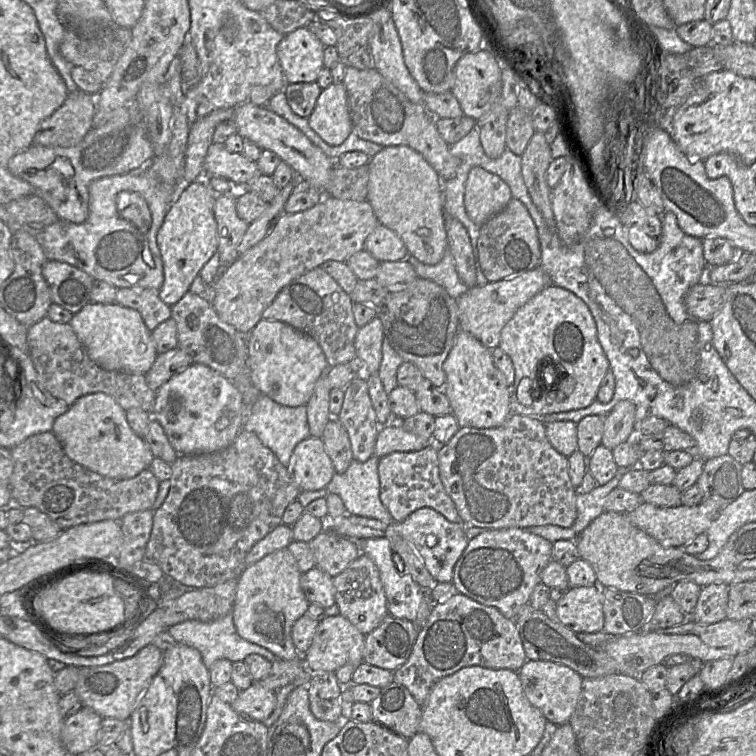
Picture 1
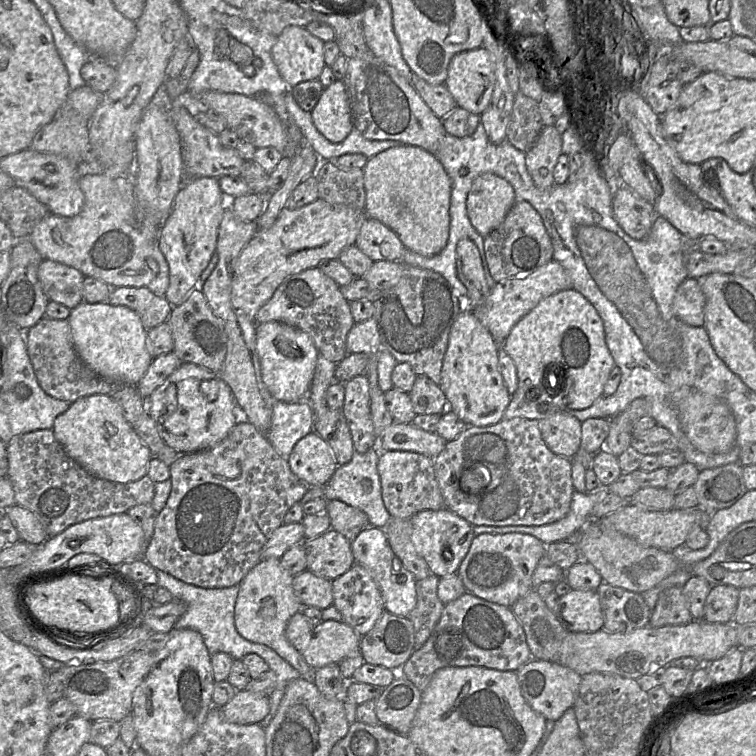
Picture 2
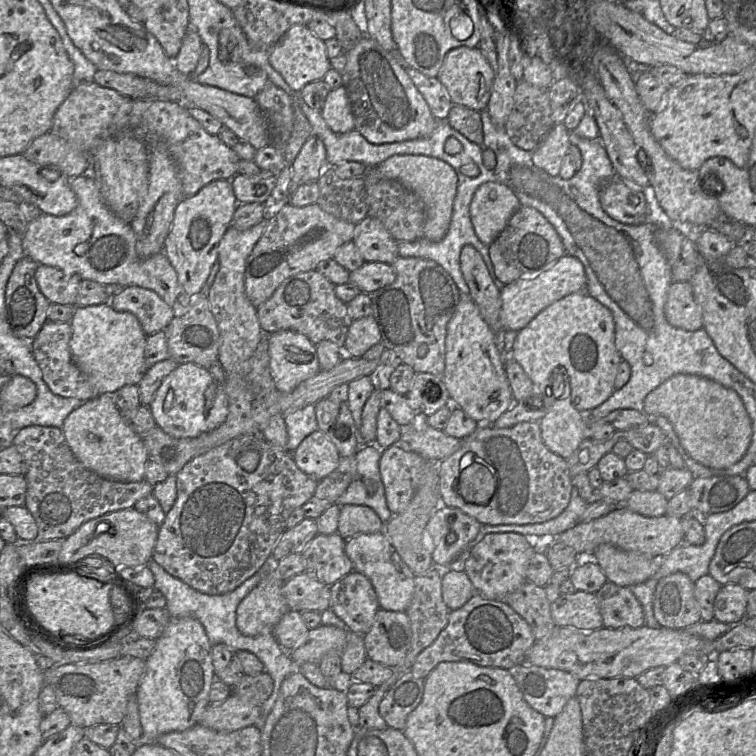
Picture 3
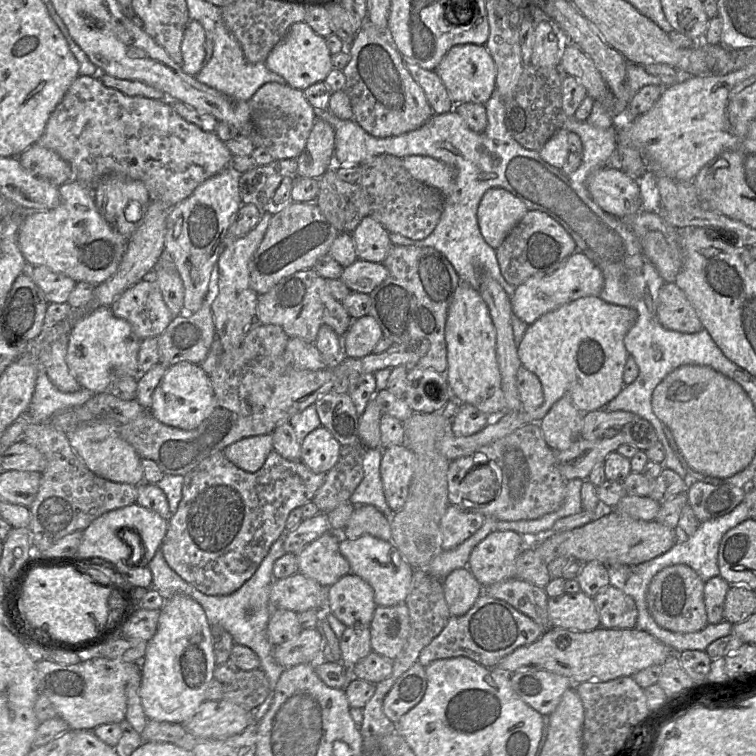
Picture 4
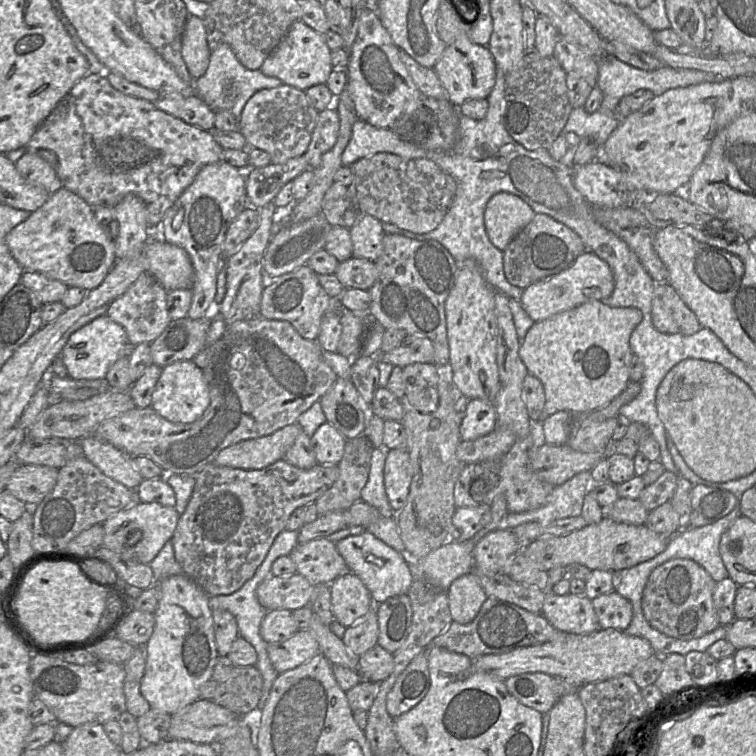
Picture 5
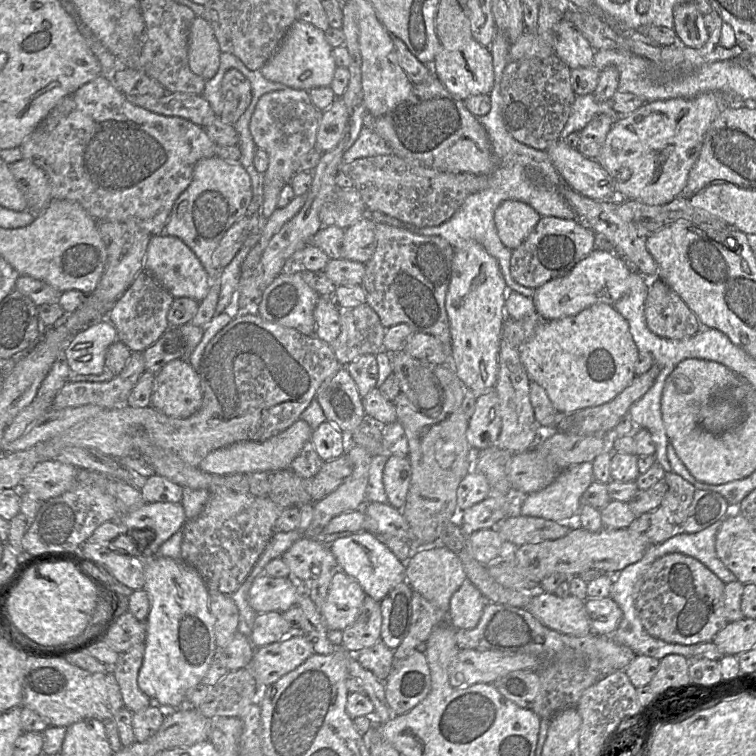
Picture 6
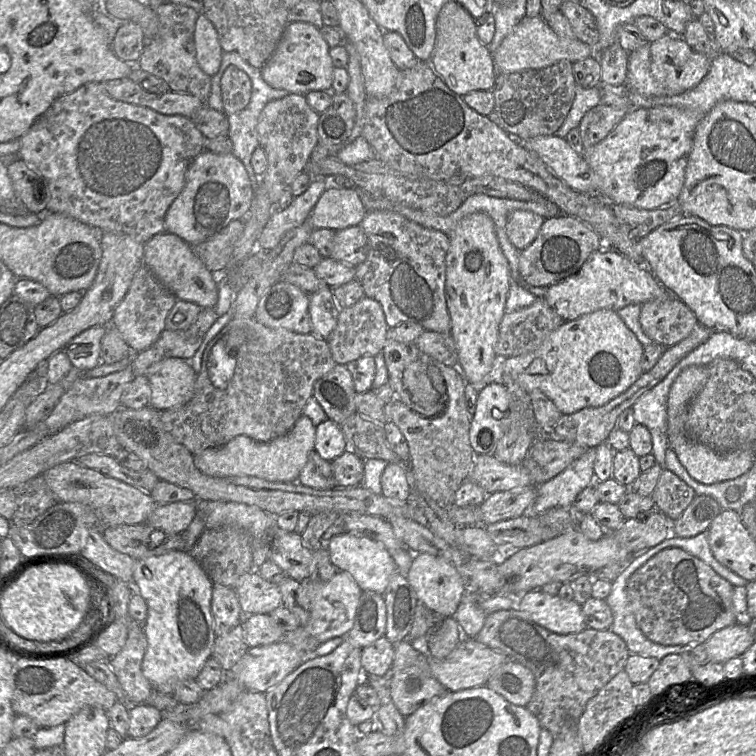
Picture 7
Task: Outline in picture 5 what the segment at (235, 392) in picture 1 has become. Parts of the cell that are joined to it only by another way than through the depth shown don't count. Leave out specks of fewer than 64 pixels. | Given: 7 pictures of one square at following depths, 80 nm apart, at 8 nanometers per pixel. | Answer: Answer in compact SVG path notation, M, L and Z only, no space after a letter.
M183 360L162 368L152 393L150 407L173 423L191 423L203 415L209 403L209 387L202 369L192 360Z

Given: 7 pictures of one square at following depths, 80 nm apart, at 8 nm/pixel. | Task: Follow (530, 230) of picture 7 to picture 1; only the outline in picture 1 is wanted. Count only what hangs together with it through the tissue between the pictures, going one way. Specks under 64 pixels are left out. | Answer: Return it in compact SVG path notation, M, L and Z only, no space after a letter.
M475 166L468 174L464 205L471 221L482 226L512 199L509 186L496 174Z

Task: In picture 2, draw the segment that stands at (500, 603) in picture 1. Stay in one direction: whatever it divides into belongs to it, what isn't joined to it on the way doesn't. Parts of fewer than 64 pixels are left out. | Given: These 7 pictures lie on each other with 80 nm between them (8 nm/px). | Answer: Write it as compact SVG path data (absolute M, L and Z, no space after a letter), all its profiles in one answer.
M522 533L481 534L476 536L465 558L459 565L457 574L461 578L466 592L495 604L511 607L533 588L532 575L539 560L546 553L546 545L536 537Z

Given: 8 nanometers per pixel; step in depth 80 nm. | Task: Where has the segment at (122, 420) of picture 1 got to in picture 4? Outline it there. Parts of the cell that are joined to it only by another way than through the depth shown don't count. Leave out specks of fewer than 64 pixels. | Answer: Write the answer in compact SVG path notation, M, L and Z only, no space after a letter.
M86 423L66 435L74 451L95 475L113 482L138 486L144 481L142 458L120 437L118 425L118 423Z

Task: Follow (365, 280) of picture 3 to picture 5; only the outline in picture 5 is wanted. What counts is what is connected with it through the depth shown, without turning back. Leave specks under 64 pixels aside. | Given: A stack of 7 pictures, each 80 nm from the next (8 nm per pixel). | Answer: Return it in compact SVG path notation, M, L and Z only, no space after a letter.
M353 256L339 262L334 274L346 289L357 288L368 291L378 277L378 269L375 262Z

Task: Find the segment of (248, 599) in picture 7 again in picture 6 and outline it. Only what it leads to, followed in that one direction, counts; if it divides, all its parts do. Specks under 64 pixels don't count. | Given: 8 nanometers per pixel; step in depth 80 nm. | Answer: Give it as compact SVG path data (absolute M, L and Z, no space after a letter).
M261 574L249 591L249 605L257 613L285 612L297 603L298 583L292 578L273 578Z

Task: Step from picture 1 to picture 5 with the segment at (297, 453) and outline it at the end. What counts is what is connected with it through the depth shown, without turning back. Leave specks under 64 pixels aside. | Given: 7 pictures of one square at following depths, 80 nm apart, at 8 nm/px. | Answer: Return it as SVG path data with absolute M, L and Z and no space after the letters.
M324 422L311 436L311 442L317 464L337 465L347 440L332 424Z

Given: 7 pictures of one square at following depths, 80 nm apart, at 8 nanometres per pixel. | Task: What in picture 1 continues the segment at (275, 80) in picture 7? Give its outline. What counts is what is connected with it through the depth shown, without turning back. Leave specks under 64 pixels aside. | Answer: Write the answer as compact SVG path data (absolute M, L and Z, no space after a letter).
M306 27L284 35L276 53L287 83L315 82L324 68L324 44Z

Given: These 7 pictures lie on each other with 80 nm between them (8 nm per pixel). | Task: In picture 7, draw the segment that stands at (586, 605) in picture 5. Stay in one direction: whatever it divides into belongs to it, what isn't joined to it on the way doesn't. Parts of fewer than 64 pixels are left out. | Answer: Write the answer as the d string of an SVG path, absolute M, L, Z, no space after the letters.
M540 589L521 595L513 609L526 612L534 622L557 634L579 633L586 628L580 604L574 599L563 600L558 595L549 595Z

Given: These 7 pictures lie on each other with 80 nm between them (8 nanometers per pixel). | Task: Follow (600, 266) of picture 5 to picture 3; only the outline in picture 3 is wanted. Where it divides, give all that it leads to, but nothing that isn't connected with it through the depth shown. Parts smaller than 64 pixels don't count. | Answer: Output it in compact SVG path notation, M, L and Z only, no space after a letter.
M565 255L540 274L534 277L521 277L500 289L502 327L506 331L519 331L546 307L569 294L585 292L585 287L586 275L583 264L579 259Z

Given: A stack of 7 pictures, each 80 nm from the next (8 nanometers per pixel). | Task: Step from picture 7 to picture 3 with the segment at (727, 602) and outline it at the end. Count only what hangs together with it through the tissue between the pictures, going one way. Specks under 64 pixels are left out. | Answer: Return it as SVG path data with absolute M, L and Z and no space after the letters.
M682 572L659 580L654 593L653 611L661 627L685 629L702 621L694 591L695 583Z

